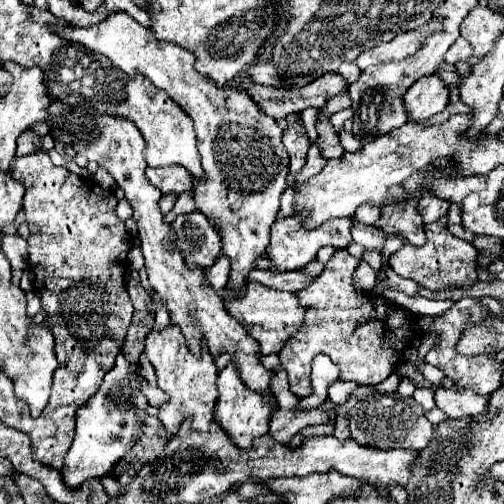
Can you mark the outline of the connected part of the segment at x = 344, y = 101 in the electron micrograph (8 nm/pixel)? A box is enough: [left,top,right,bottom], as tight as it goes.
[322,92,351,118]

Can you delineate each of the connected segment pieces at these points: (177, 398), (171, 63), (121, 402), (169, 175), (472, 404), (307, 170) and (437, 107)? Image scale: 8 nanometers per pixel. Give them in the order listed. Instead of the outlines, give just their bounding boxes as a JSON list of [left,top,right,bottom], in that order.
[[144,323,218,435],[50,11,288,291],[62,351,148,487],[146,165,192,195],[436,387,488,419],[296,143,328,183],[406,73,448,119]]

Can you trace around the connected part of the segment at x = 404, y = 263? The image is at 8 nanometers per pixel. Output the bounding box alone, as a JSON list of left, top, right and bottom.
[390,217,478,291]

